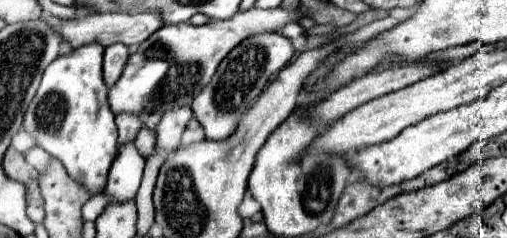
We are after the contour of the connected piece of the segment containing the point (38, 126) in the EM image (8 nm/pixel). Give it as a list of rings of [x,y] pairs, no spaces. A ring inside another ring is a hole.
[[[98,43],[72,49],[46,67],[22,125],[34,135],[38,147],[62,161],[72,179],[90,187],[90,195],[106,187],[106,177],[118,149],[114,113],[108,107],[108,87],[102,79],[104,47],[94,45]]]

